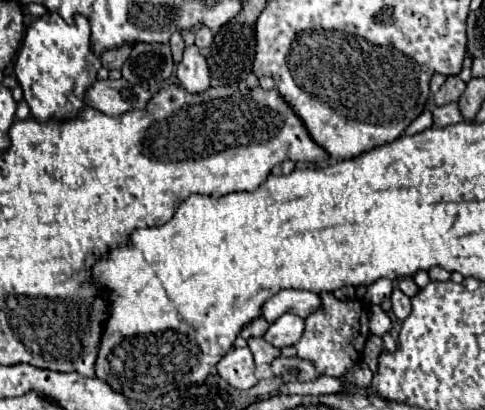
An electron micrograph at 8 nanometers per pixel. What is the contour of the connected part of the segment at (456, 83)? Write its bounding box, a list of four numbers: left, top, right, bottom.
[433,76,465,106]

